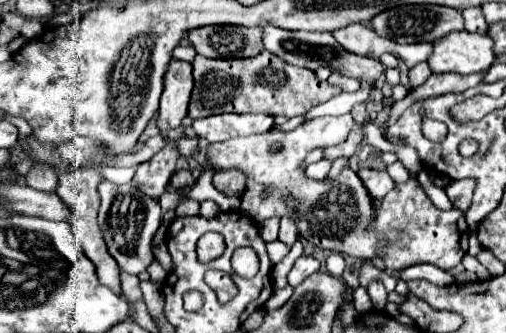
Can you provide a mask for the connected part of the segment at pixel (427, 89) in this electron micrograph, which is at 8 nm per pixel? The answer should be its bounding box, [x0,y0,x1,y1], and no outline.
[384,73,485,129]

